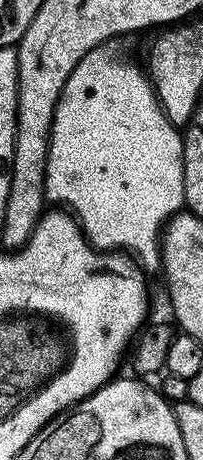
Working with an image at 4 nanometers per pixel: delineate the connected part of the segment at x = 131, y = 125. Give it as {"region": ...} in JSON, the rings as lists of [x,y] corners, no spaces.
{"region":[[[109,50],[89,53],[69,77],[59,99],[47,162],[47,198],[70,208],[92,247],[103,253],[130,253],[148,272],[158,272],[164,230],[187,201],[183,135],[163,110],[148,72],[135,71],[133,64]]]}

